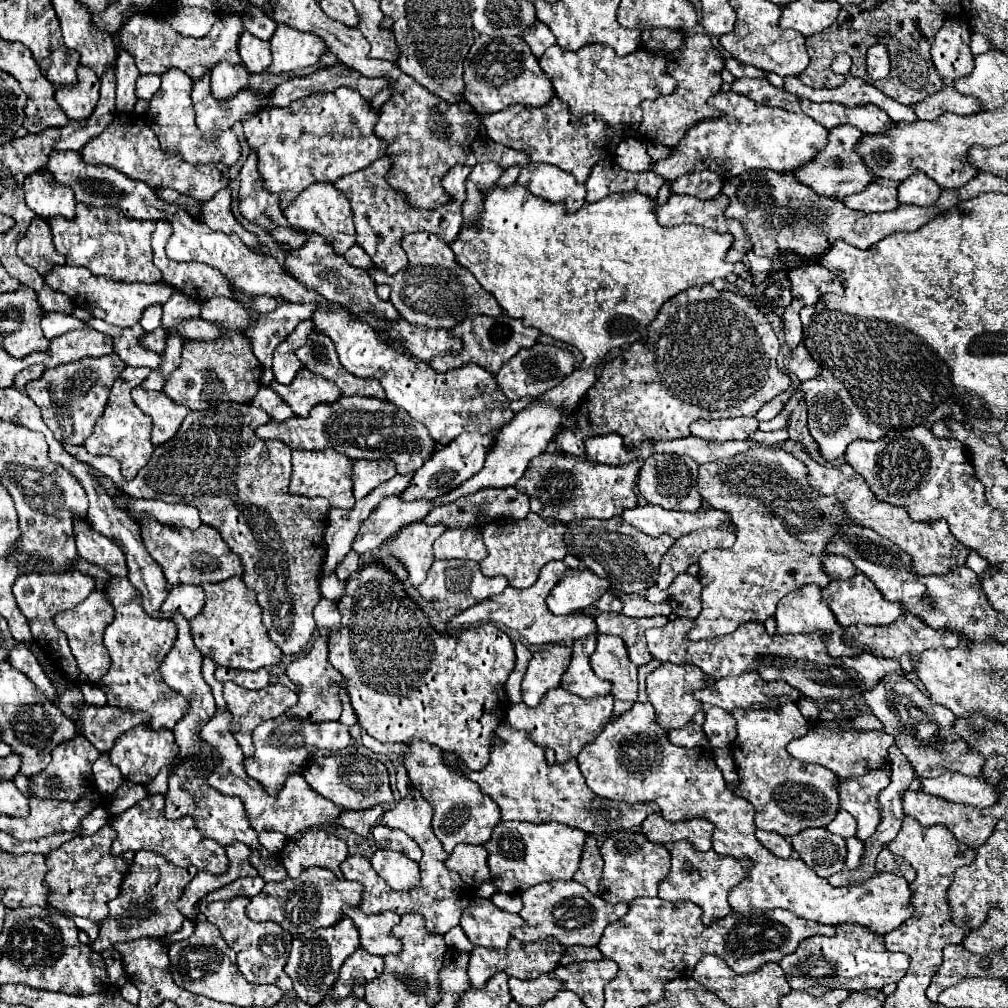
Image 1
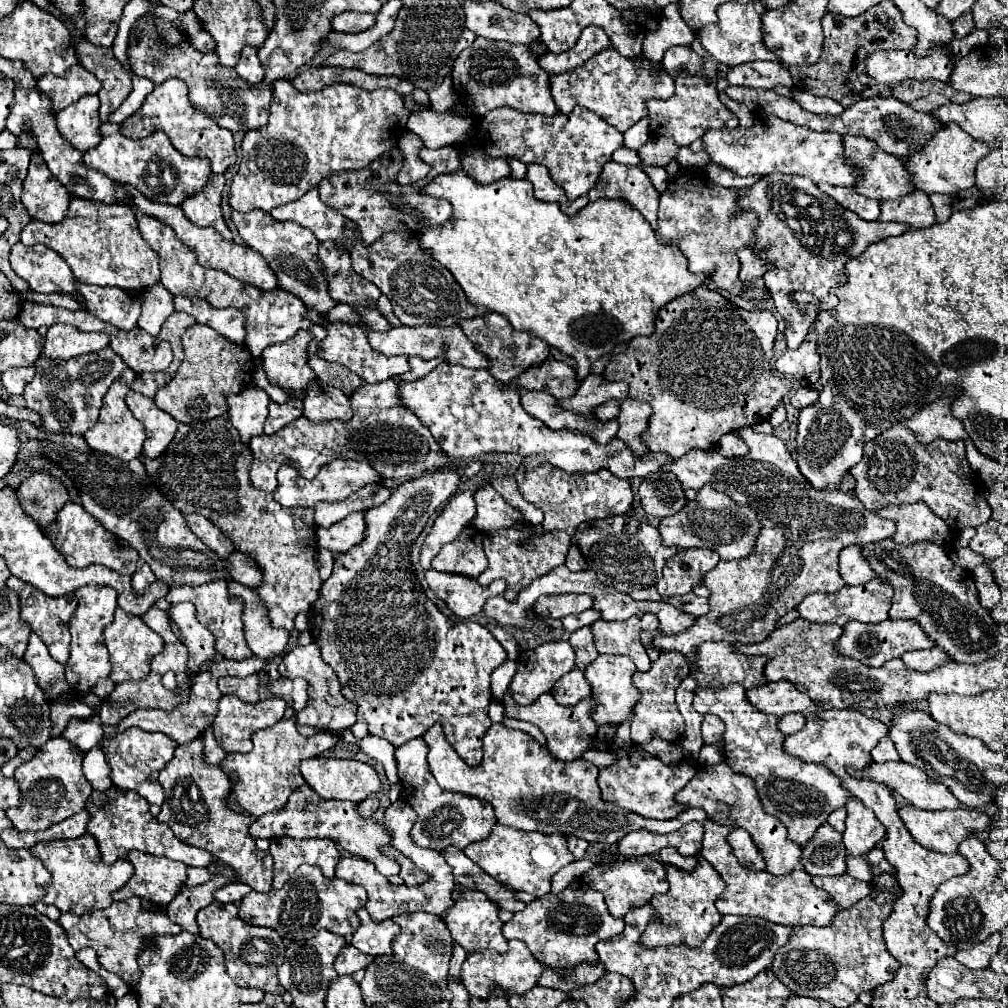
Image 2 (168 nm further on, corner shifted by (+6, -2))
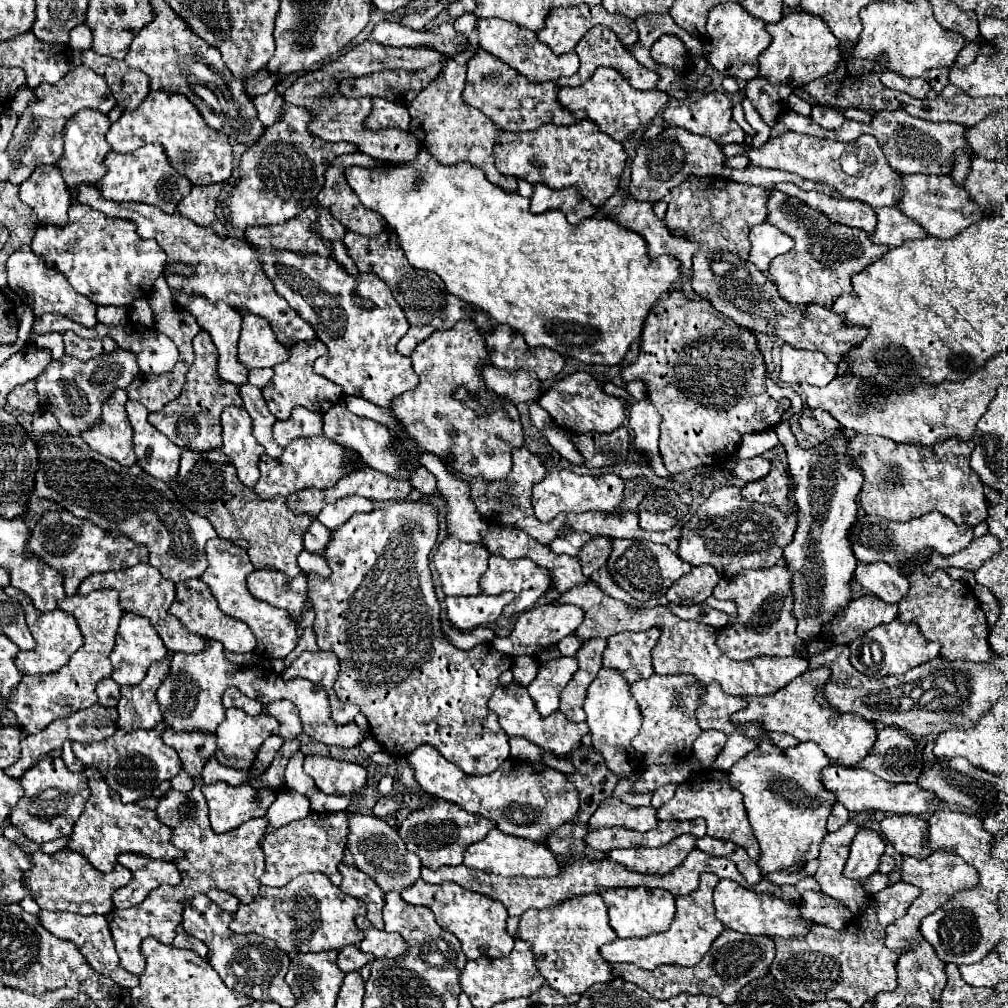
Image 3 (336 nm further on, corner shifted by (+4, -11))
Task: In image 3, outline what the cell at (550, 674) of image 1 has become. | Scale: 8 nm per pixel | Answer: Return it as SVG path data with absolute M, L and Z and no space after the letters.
M567 656L545 660L539 664L537 676L527 686L527 690L541 716L549 716L551 712L559 710L559 694L565 688L565 684L571 680L577 668L579 668L577 660Z

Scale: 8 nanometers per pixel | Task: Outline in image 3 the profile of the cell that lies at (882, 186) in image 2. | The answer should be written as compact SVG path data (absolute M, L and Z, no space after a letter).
M903 176L901 190L897 208L905 212L905 216L917 220L935 238L951 238L983 218L981 208L969 198L965 188L953 184L949 176Z

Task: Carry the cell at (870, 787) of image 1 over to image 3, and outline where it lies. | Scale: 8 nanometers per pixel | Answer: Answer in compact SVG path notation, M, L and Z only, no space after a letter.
M859 828L857 836L851 842L849 858L843 874L853 880L863 880L877 872L879 858L885 854L885 840L879 832L871 828Z

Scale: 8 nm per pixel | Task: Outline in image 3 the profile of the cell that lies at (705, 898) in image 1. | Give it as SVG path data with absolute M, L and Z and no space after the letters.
M715 874L701 876L701 888L689 896L677 896L677 914L673 924L667 932L651 934L645 938L629 938L629 940L615 940L601 948L601 956L607 962L631 962L639 968L653 970L659 964L681 964L681 966L695 966L703 954L711 948L713 940L723 932L723 924L715 916L713 908L713 890L717 886Z

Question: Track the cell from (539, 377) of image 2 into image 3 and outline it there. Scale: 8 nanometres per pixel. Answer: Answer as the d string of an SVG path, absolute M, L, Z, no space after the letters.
M573 372L561 380L555 380L549 390L545 390L539 398L539 404L553 416L557 426L565 428L567 432L613 432L623 424L625 406L627 402L617 396L609 396L603 392L601 382L597 382L587 372Z

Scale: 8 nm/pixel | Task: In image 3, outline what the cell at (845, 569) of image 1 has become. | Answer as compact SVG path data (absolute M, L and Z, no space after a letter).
M887 562L873 564L857 564L853 582L861 584L861 588L873 596L889 604L897 604L909 590L907 578L899 572L899 566L893 568Z

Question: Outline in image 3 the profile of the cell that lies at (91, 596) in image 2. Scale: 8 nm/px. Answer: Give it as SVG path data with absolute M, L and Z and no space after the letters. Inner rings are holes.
M95 590L87 596L81 596L81 594L65 596L59 600L57 608L75 616L77 626L85 638L85 644L77 650L77 654L71 656L69 664L65 664L61 670L51 674L41 674L41 676L25 676L17 686L17 690L13 690L7 706L17 714L19 724L29 734L43 730L49 722L57 718L65 718L78 710L97 704L95 686L101 678L109 678L113 672L109 654L115 646L117 626L123 616L123 610L119 608L117 590ZM43 710L49 710L49 712L43 712Z

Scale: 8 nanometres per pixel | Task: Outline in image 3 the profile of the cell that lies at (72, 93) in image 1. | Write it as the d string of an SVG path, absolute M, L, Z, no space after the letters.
M89 110L77 112L77 116L73 116L73 120L69 120L69 124L65 124L65 136L63 136L65 152L63 152L61 160L57 162L57 168L61 170L61 176L69 186L77 186L81 182L97 184L101 180L101 176L105 174L103 158L111 150L109 144L105 142L105 134L107 134L109 126L111 126L111 122L103 112L89 112Z

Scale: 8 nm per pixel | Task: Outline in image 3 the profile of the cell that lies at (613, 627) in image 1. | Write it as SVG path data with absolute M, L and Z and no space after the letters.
M649 628L645 632L621 632L607 638L603 666L621 670L629 682L649 678L653 674L651 650L659 636L659 628Z

